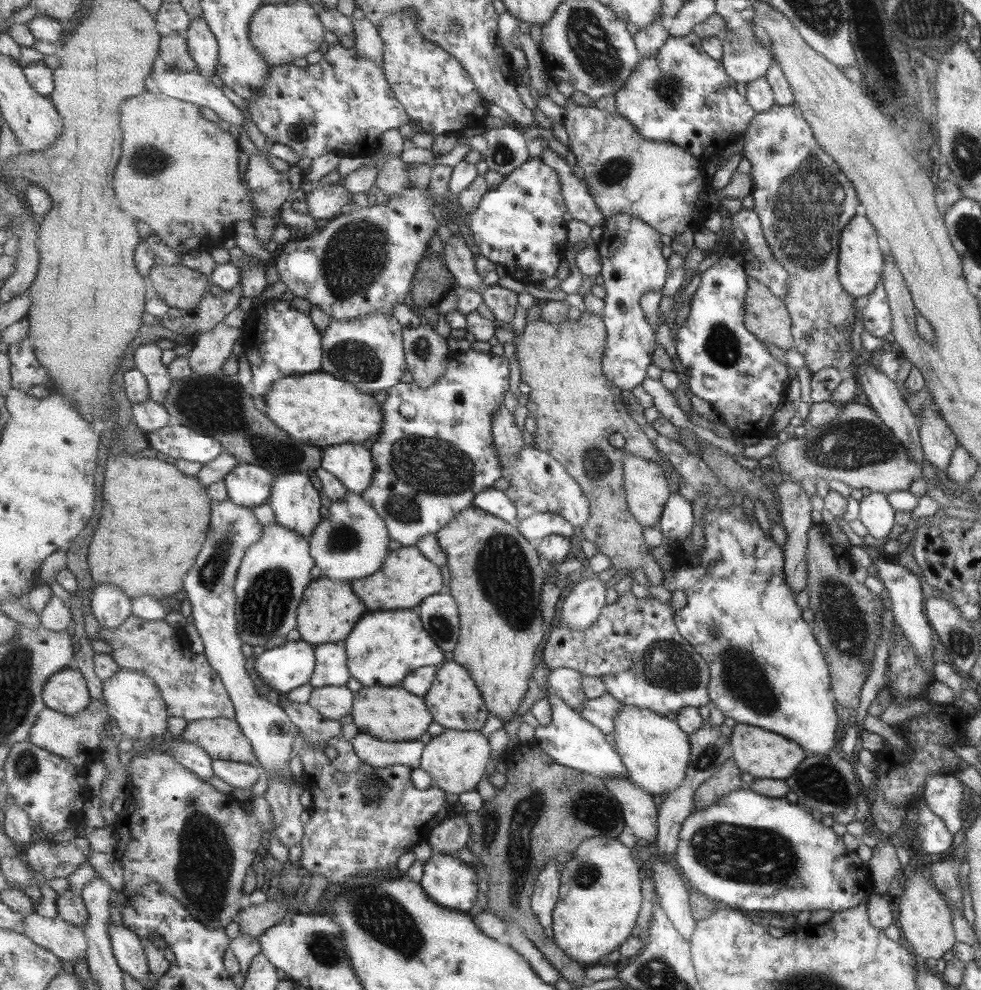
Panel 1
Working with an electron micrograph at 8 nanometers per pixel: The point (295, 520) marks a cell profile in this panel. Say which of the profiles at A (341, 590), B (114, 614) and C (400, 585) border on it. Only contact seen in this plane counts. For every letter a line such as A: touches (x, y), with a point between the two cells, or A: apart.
A: apart
B: apart
C: apart

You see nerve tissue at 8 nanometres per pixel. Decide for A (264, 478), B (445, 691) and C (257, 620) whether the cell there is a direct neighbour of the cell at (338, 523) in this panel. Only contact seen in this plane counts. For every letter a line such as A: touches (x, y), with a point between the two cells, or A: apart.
A: apart
B: apart
C: touches (311, 553)

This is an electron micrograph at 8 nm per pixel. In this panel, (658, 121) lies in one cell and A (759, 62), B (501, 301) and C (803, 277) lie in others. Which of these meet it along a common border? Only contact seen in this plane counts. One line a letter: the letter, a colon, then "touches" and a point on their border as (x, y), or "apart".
A: touches (725, 71)
B: apart
C: touches (748, 124)

